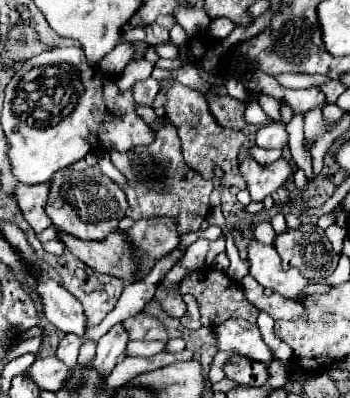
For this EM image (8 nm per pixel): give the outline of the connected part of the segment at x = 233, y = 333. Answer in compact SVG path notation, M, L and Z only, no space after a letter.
M243 319L223 321L213 329L213 337L215 347L219 351L233 351L237 355L261 361L265 365L271 363L271 351L259 333L259 327L249 321Z

